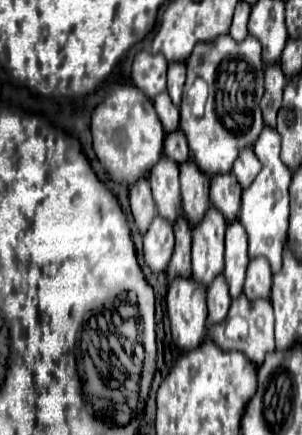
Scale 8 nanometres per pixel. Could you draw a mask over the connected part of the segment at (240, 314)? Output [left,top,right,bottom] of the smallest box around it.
[208,293,276,365]

